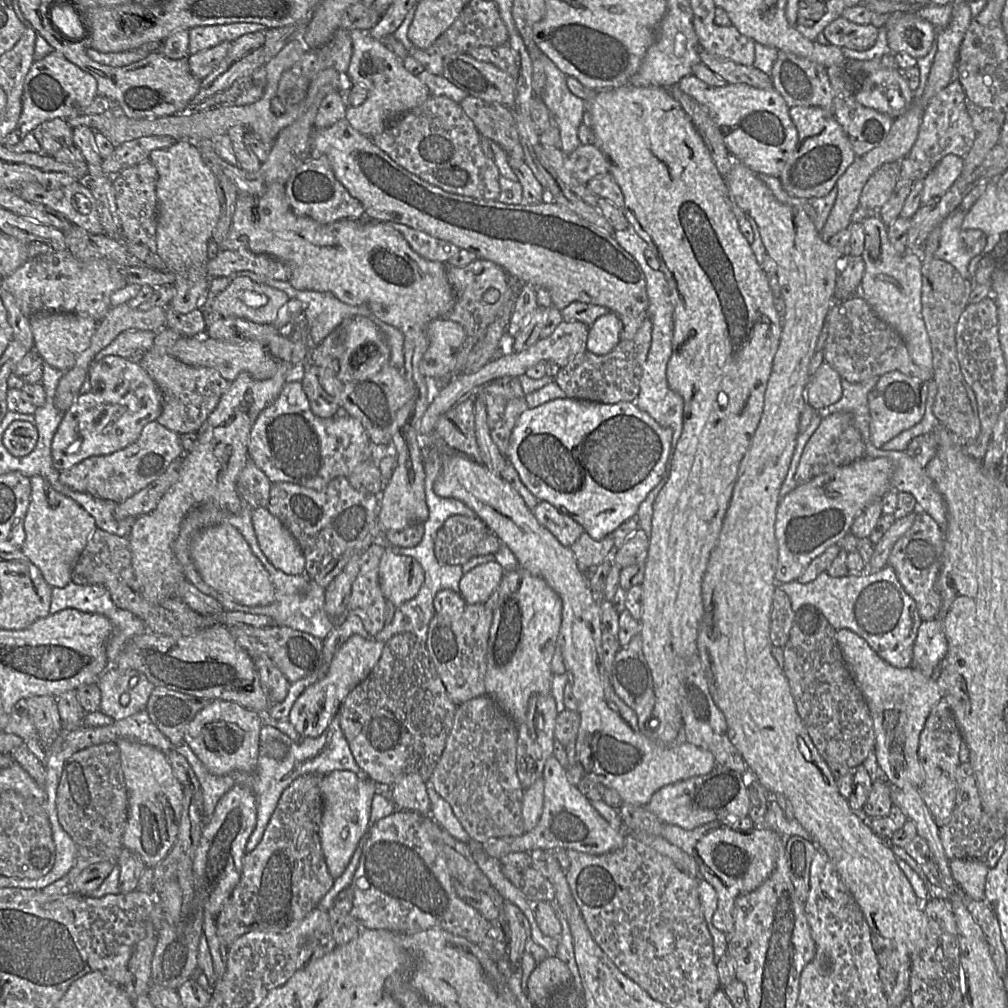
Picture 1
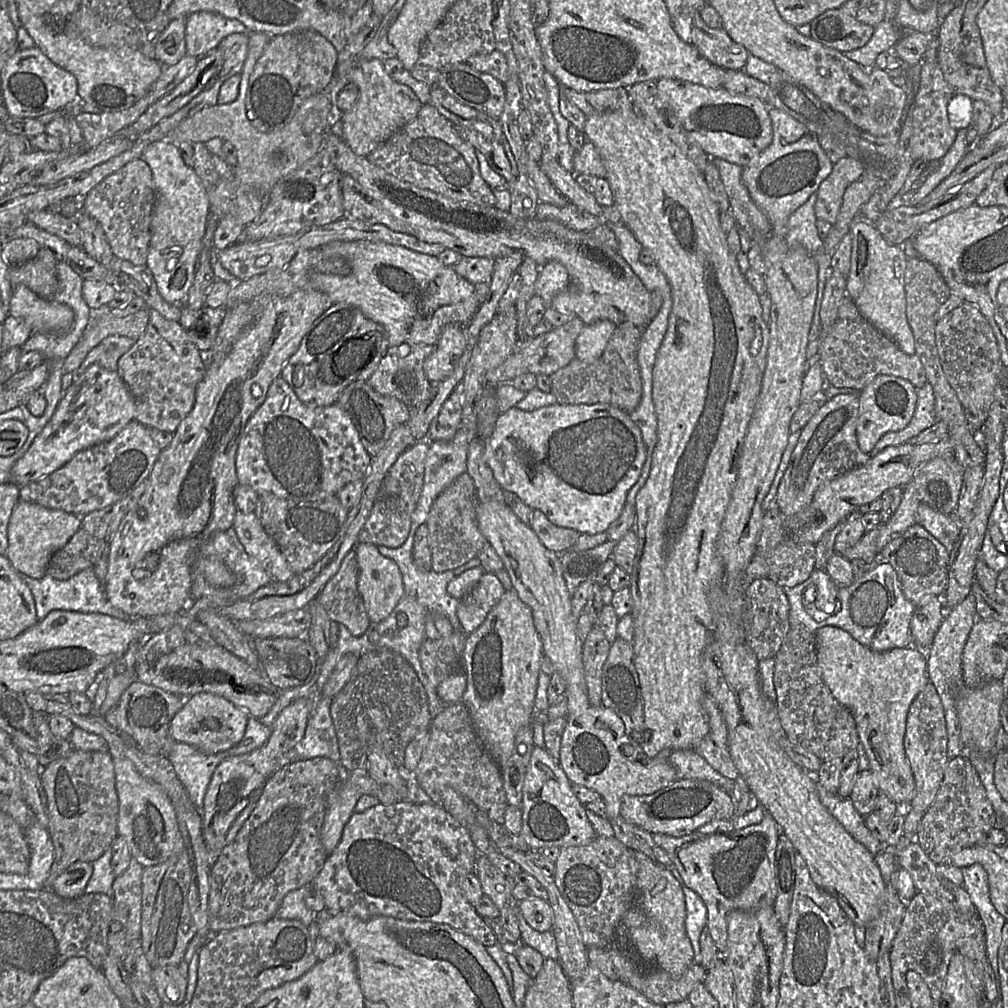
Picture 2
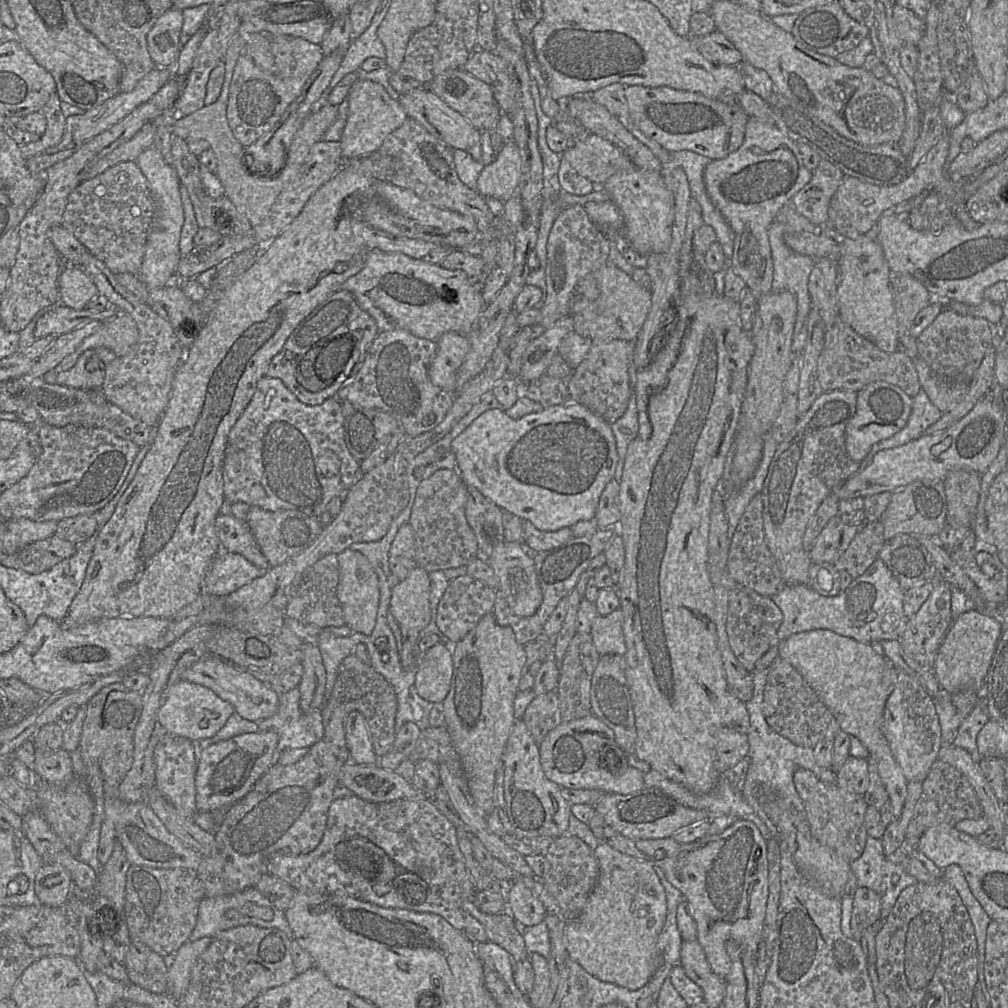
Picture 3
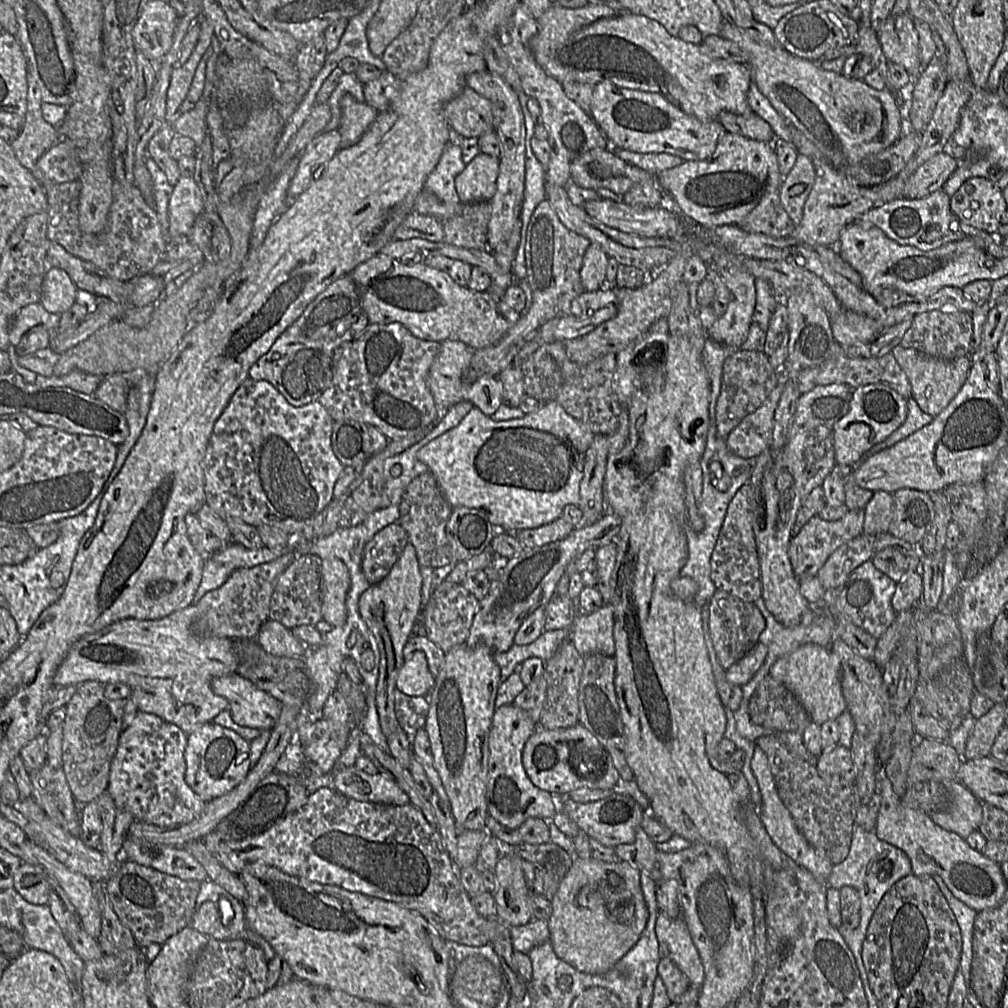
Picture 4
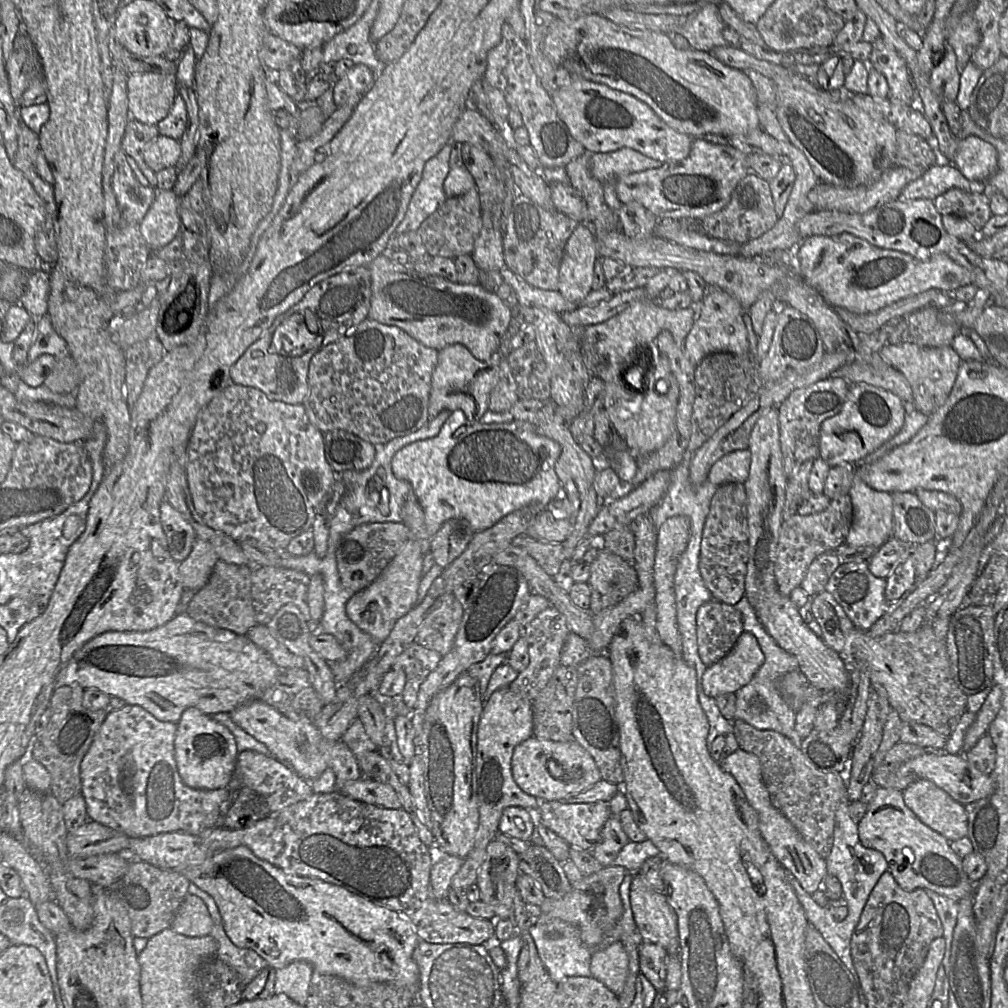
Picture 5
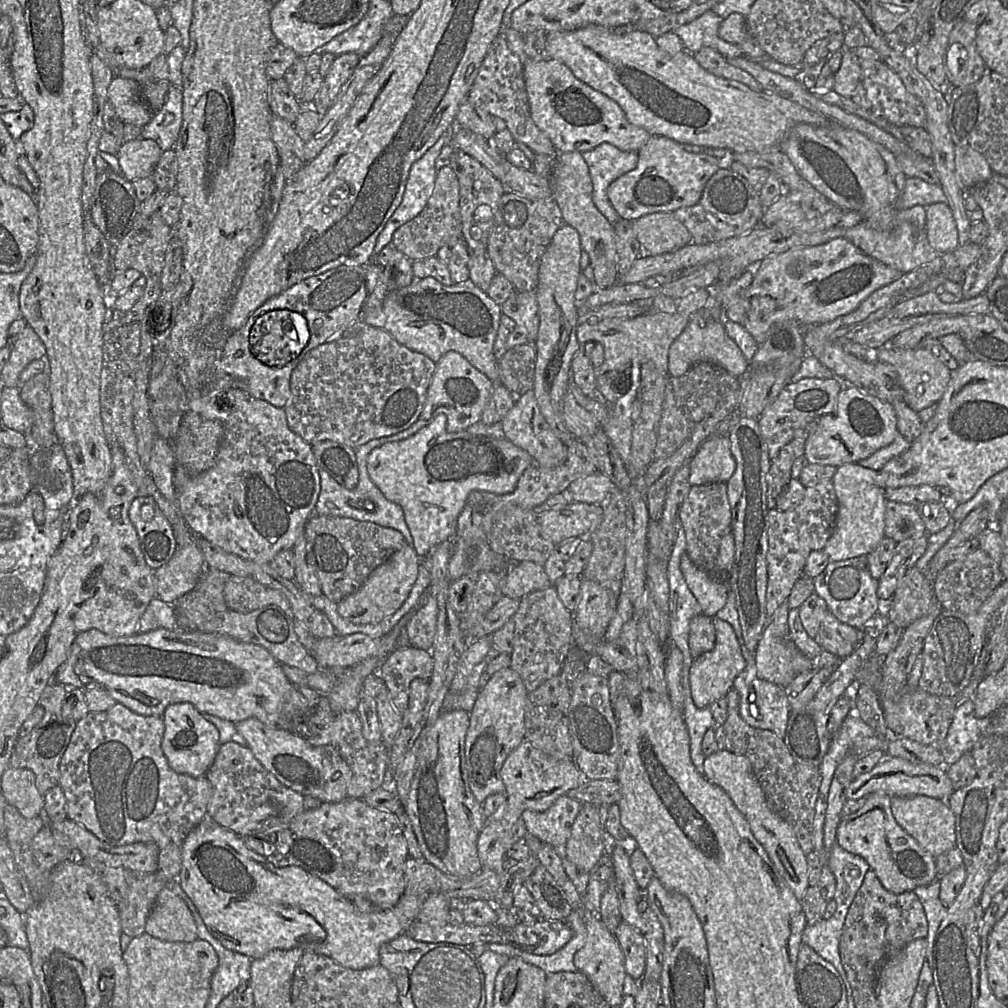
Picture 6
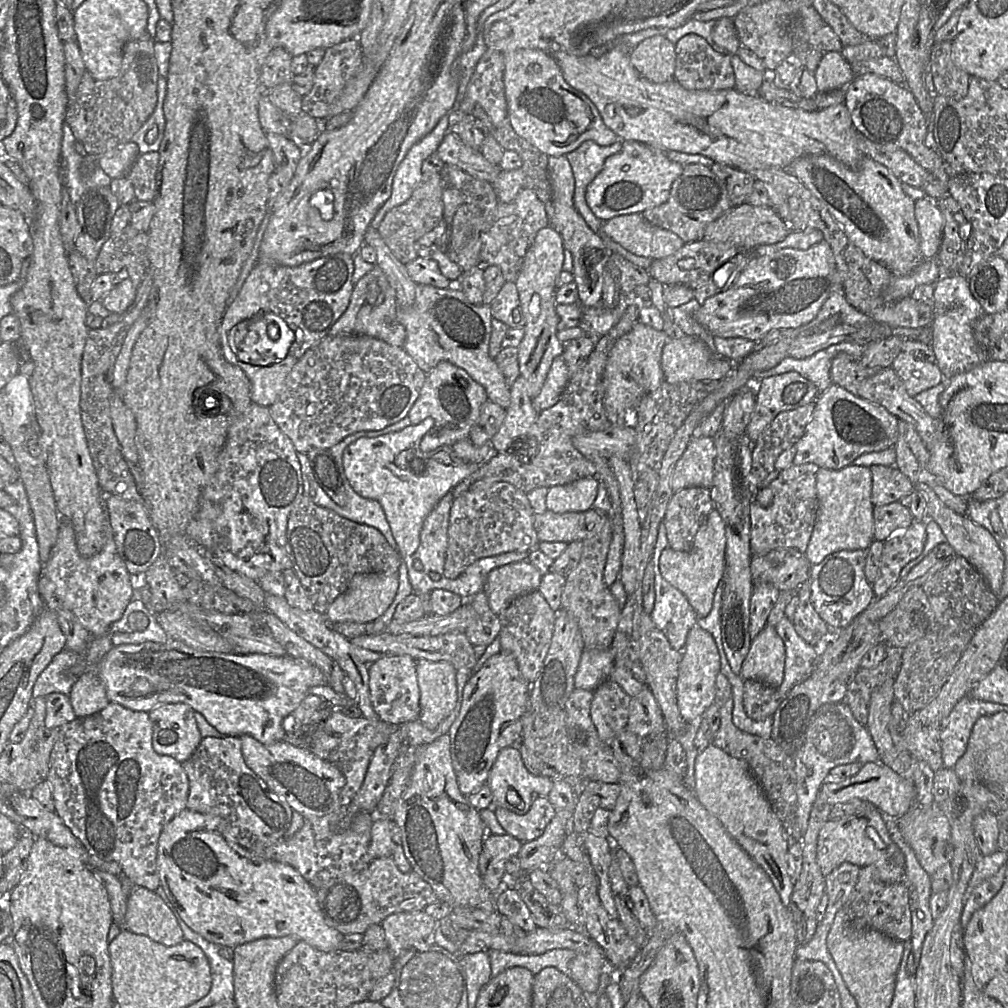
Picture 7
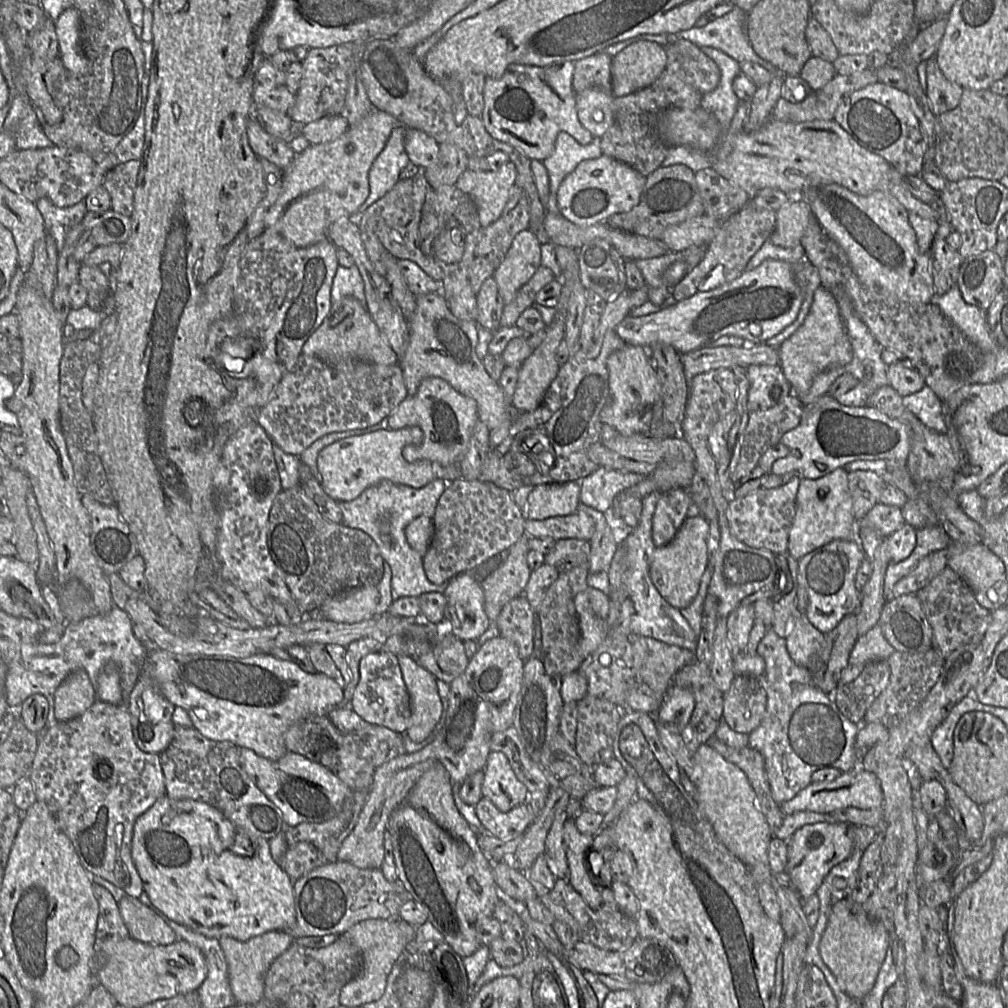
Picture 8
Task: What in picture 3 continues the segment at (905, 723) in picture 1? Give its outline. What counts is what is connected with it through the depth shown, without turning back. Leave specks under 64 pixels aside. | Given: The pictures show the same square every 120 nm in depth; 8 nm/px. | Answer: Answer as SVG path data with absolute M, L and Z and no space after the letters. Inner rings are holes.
M827 629L794 634L785 641L780 642L778 653L780 658L798 670L806 683L832 711L839 723L840 730L843 733L857 737L869 750L870 757L877 766L880 781L888 794L894 820L897 820L905 805L910 779L903 773L892 754L889 743L882 731L882 722L887 699L899 677L898 669L873 644L862 643Z

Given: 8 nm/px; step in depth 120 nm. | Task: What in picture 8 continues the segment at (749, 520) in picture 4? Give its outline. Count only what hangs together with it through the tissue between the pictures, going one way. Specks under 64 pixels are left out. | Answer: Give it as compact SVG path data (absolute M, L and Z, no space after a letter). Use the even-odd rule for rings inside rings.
M681 488L664 493L658 500L652 520L652 538L657 547L672 541L688 518L687 512L692 502L690 492Z

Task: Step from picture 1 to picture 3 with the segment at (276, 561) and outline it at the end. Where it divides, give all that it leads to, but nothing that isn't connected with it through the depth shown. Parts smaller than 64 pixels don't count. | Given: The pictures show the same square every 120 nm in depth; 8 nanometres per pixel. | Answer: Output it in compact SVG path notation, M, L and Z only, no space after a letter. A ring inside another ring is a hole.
M228 512L217 516L215 527L223 551L241 554L263 570L270 568L269 562L257 544L247 521L237 519Z

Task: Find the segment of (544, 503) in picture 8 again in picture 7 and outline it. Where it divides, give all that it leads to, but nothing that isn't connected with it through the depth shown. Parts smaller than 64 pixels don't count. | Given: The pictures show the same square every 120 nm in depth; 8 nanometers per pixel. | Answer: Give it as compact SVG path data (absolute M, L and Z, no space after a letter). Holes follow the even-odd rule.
M586 477L548 488L546 510L556 513L581 512L594 507L600 481Z

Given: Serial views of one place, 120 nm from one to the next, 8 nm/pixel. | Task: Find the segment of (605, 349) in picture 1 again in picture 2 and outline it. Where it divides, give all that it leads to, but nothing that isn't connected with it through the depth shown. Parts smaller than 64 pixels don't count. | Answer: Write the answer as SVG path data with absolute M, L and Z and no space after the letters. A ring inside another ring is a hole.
M609 320L585 325L575 342L575 358L582 361L599 358L617 327Z

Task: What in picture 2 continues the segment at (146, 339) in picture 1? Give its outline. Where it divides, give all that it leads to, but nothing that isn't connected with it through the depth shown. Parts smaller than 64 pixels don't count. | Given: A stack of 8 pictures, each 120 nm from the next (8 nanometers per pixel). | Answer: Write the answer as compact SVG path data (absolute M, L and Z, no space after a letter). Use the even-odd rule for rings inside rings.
M111 335L105 338L87 354L81 365L71 373L71 378L76 379L95 363L104 368L116 370L119 359L132 347L135 341L121 335Z

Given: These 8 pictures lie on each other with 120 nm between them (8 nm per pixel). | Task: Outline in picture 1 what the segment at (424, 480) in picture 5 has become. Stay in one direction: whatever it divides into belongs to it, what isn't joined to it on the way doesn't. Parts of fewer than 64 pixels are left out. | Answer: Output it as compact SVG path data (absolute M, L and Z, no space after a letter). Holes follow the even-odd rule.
M564 397L547 402L539 407L528 409L519 416L512 430L505 457L517 471L521 482L540 502L550 503L560 512L579 523L584 528L585 533L593 539L602 540L613 533L624 521L634 517L640 504L663 481L669 468L674 443L675 433L671 429L658 424L646 412L641 411L634 402L602 404Z

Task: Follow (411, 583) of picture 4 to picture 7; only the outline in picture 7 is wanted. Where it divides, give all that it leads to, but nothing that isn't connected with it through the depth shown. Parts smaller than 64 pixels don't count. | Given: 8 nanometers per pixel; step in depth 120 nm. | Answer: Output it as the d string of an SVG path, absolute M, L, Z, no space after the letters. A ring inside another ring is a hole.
M398 572L393 574L367 573L357 574L351 580L347 590L341 594L325 611L328 622L372 622L380 617L392 604L400 578Z

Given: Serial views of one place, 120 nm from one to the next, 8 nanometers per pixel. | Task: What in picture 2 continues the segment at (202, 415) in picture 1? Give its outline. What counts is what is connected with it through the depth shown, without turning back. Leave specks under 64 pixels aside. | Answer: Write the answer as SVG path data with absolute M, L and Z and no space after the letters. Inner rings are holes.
M149 309L149 322L144 333L118 361L116 371L127 385L135 402L135 420L147 427L173 433L192 410L198 383L203 379L207 361L204 353L189 339L181 325Z

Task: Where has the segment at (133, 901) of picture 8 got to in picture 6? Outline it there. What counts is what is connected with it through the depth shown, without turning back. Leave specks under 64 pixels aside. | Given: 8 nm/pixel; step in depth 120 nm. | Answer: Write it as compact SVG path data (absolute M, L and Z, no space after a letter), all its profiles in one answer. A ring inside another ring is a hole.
M163 888L158 894L145 925L145 933L166 942L191 942L197 937L197 925L187 902L170 888Z

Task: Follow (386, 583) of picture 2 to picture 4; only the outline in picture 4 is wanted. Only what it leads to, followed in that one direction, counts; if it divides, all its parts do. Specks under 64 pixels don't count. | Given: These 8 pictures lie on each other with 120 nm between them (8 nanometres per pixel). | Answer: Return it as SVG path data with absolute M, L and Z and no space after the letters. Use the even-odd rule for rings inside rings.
M339 558L322 561L321 593L323 620L334 627L347 620L346 597L351 577L346 564Z

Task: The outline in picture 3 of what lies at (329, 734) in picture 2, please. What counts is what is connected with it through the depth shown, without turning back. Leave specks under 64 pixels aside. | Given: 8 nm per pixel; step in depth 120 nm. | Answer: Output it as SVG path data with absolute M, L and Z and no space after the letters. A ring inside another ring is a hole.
M322 710L301 714L298 719L285 725L278 745L280 750L294 748L310 748L318 741L324 739L324 725Z

